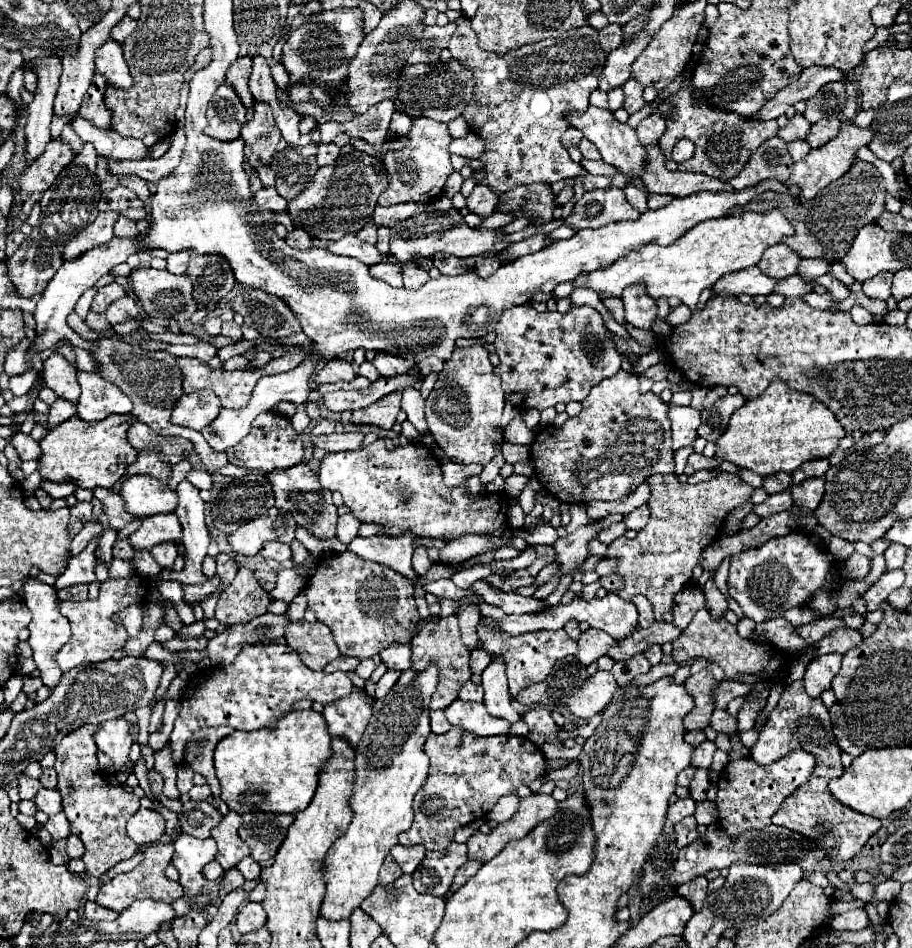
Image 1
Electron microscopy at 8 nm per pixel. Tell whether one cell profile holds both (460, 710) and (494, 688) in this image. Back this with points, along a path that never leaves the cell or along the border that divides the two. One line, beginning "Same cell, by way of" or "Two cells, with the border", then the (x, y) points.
Two cells, with the border (483, 702), (485, 704), (485, 707), (487, 708), (487, 711), (491, 715), (494, 715), (495, 717), (500, 717), (502, 720), (507, 720), (510, 724)

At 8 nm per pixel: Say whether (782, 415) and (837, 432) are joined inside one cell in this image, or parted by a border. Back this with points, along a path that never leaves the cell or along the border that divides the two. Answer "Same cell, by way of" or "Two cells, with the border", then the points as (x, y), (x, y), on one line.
Same cell, by way of (810, 416)

